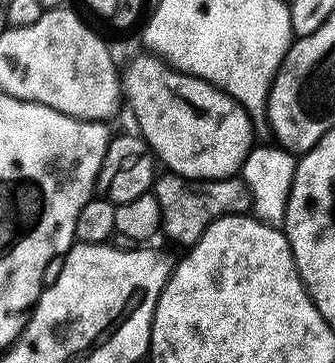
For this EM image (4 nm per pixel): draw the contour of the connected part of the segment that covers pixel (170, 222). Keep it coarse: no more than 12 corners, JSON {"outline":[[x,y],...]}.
{"outline":[[165,172],[151,193],[161,230],[182,248],[223,216],[250,213],[240,177]]}

